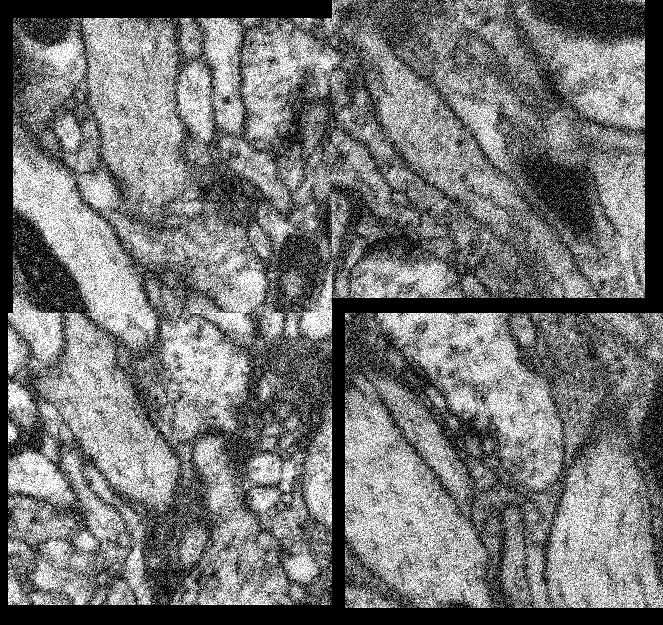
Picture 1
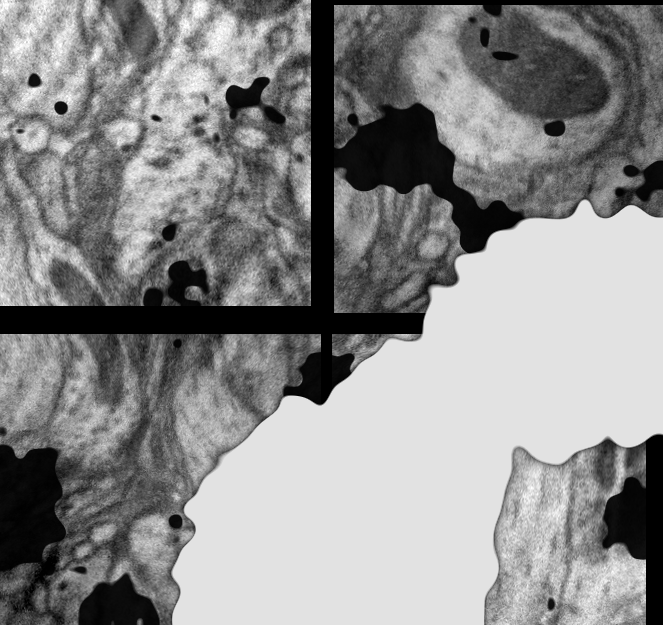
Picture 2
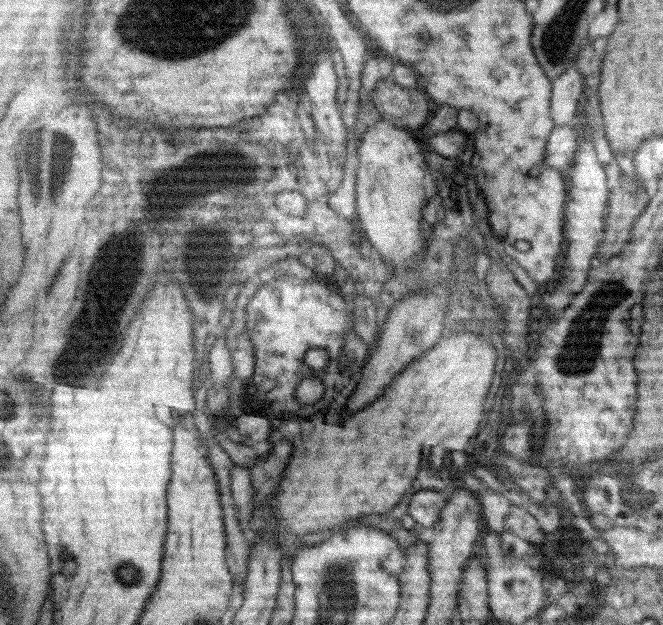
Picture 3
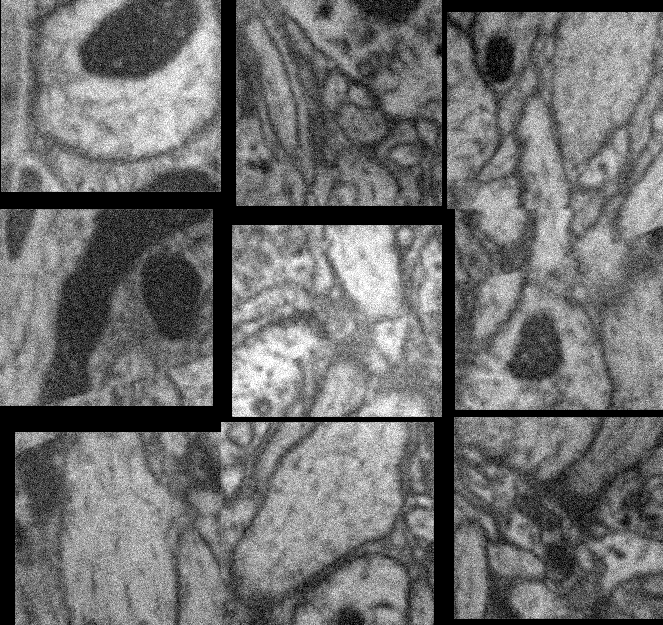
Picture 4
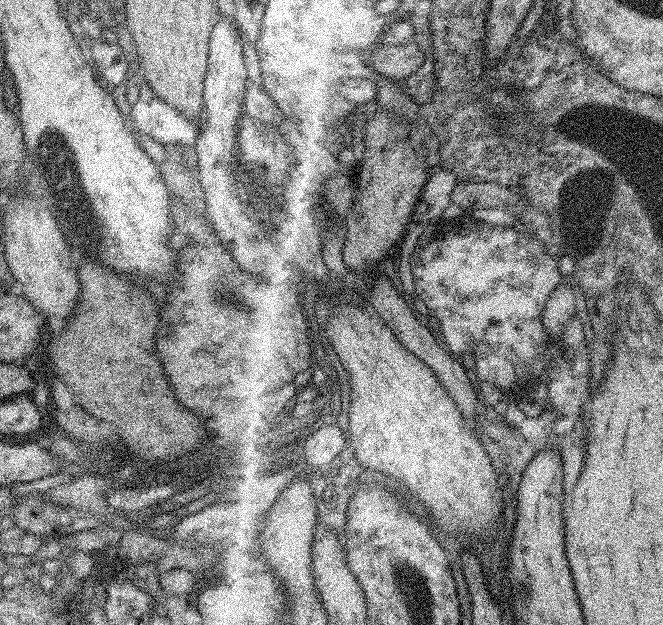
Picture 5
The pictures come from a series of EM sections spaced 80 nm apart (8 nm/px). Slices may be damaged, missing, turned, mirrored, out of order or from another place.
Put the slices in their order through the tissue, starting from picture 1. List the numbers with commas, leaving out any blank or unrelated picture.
1, 5, 4, 3, 2

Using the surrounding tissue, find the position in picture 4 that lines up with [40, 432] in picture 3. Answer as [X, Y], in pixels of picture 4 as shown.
[48, 505]

